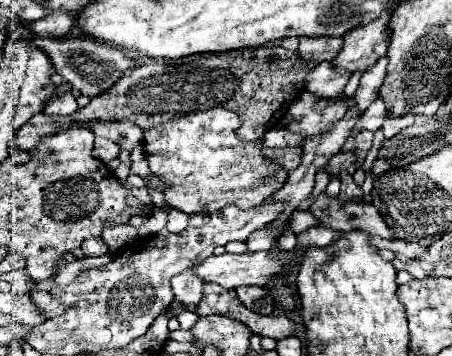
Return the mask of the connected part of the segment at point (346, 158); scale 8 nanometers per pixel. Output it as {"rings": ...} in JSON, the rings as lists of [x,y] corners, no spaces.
{"rings":[[[340,151],[340,153],[336,153],[336,155],[330,159],[330,163],[328,163],[328,173],[338,175],[338,171],[340,171],[342,167],[346,167],[350,173],[354,173],[354,171],[356,171],[356,167],[354,167],[356,161],[358,161],[356,151]]]}

